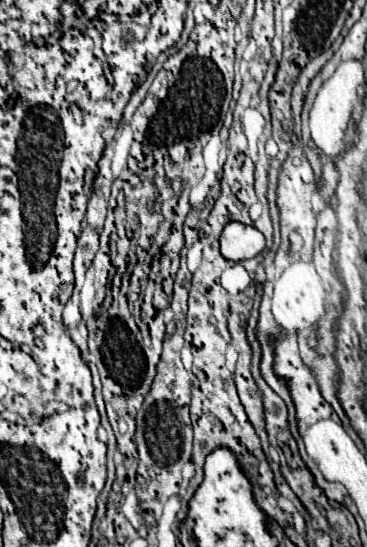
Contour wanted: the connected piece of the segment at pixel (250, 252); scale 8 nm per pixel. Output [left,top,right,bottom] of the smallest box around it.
[221,222,265,262]

